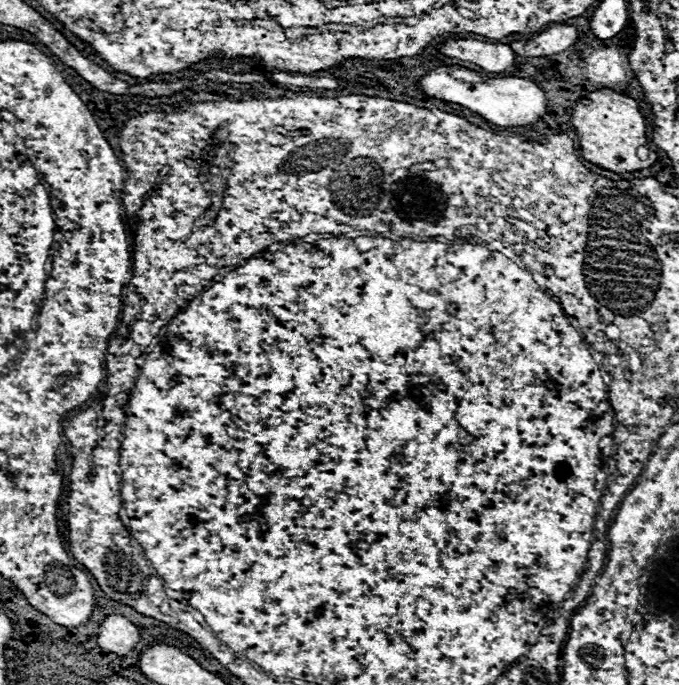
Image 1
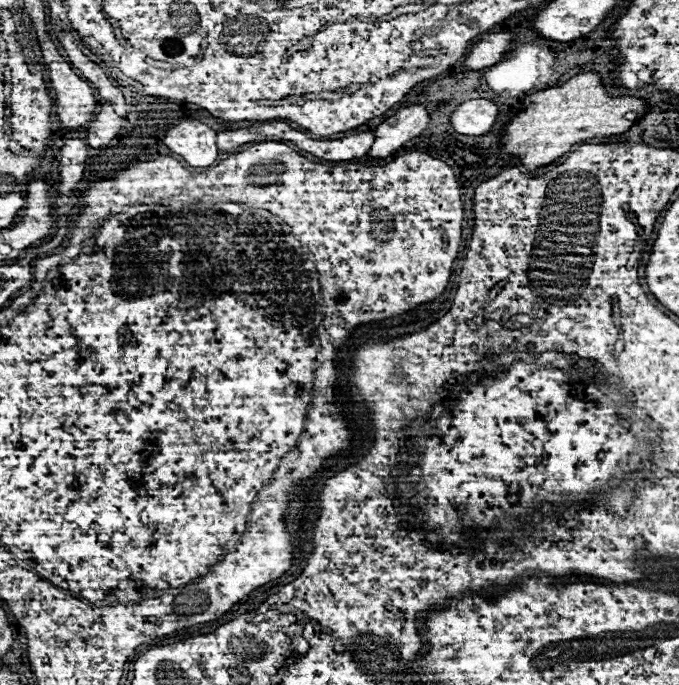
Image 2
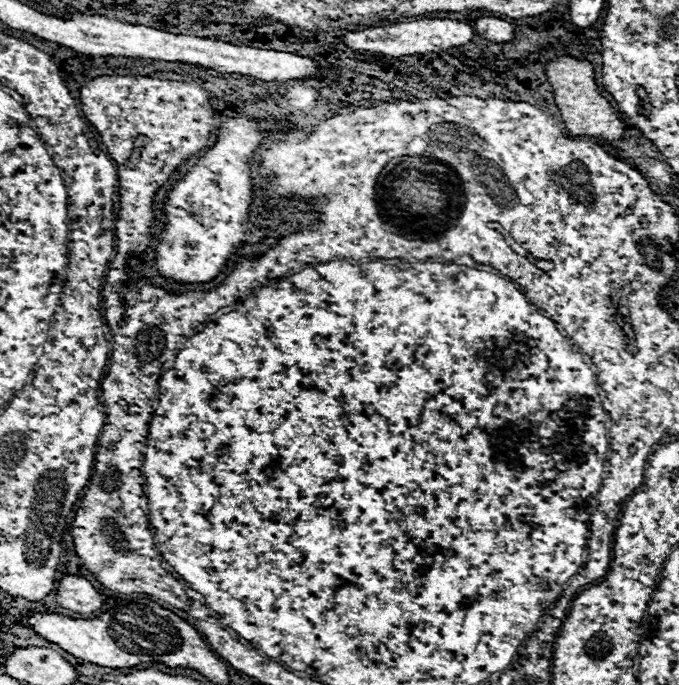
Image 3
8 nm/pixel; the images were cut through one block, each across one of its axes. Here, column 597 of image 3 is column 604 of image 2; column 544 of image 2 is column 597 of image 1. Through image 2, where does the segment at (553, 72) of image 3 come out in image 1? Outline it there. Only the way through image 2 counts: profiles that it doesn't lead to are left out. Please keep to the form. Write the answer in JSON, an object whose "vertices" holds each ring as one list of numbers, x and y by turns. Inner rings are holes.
{"vertices":[[610,88,594,90,588,96,580,98,572,108,572,124,576,128,576,134,580,136,582,158,586,158,588,162,592,162,604,170,612,170,618,174,634,172,634,170,652,166,652,162,658,158,654,152,650,154,648,160,640,160,636,156,638,146,648,144,644,116,640,114,638,104,632,98,618,94]]}

